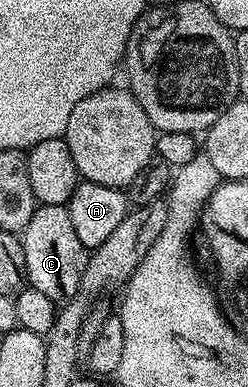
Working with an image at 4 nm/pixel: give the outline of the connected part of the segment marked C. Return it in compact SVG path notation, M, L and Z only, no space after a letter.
M39 204L33 218L29 218L29 226L23 228L21 239L25 252L26 283L30 287L41 290L41 294L45 294L45 298L49 298L51 303L56 306L62 306L73 299L81 286L81 274L87 265L89 250L83 245L81 238L77 238L77 233L73 231L73 218L69 218L67 205Z

